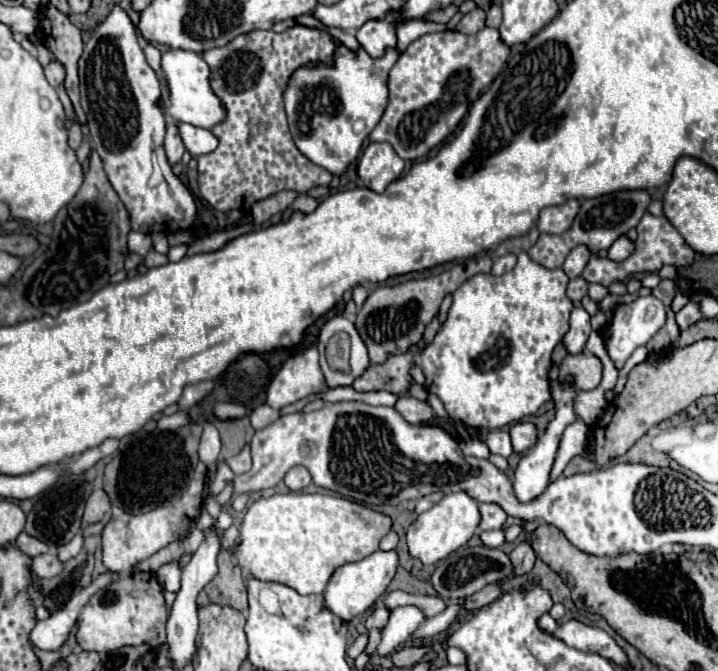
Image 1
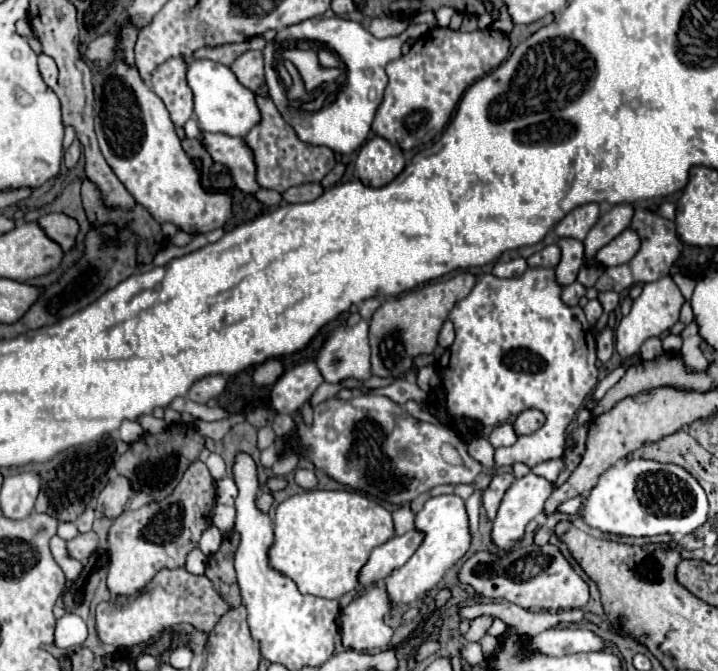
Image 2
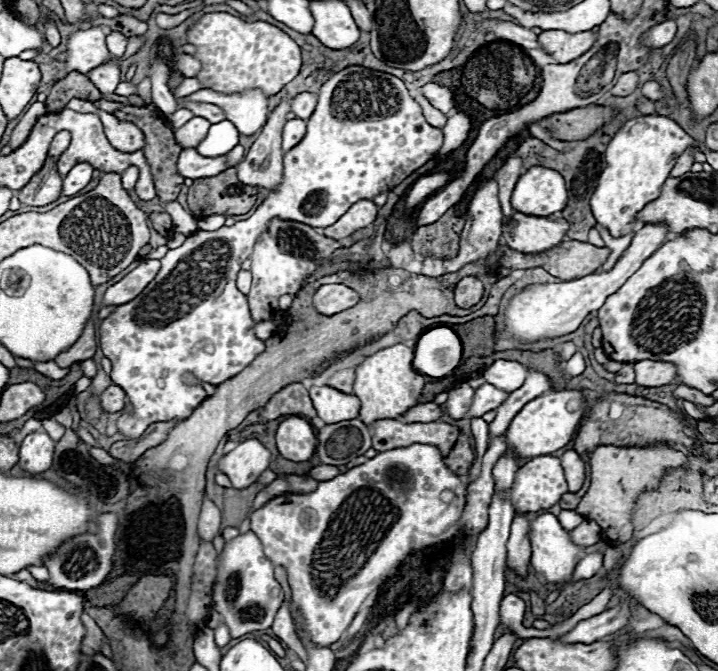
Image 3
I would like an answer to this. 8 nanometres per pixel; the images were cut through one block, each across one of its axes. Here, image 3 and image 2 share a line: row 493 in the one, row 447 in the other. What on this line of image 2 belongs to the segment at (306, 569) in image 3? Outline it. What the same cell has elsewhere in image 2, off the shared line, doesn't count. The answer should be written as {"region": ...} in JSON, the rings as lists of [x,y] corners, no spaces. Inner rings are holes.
{"region":[[[360,394],[348,402],[330,398],[322,404],[322,410],[318,404],[314,424],[302,424],[294,444],[308,446],[308,458],[330,478],[396,506],[406,500],[412,502],[438,484],[474,484],[482,472],[482,464],[468,456],[466,444],[450,428],[416,420],[400,404],[376,394]],[[444,444],[460,452],[460,466],[452,466],[442,458],[440,448]]]}

